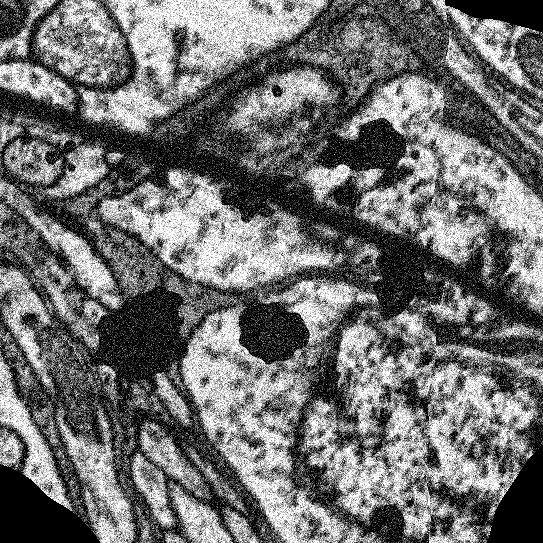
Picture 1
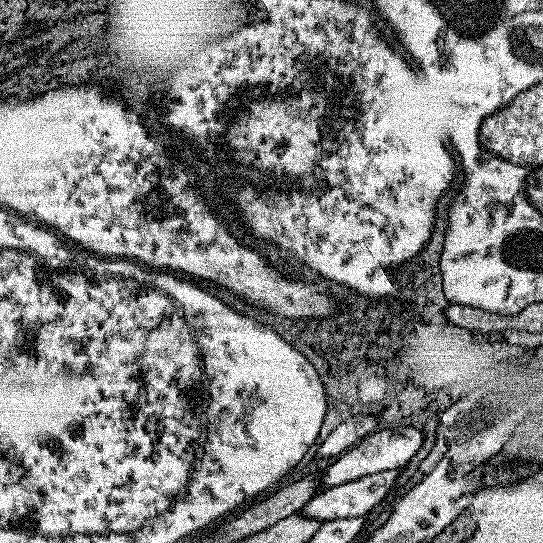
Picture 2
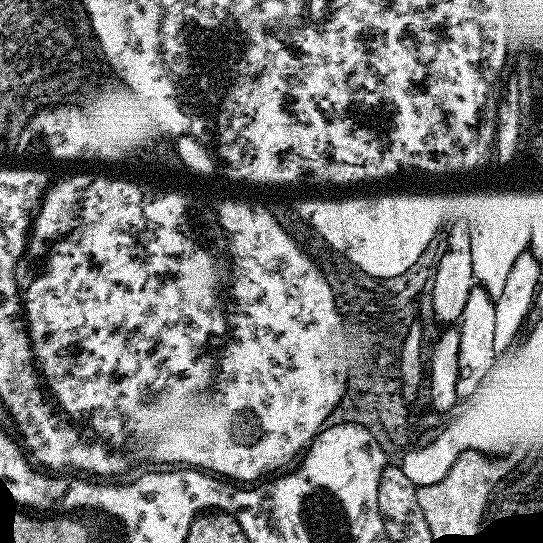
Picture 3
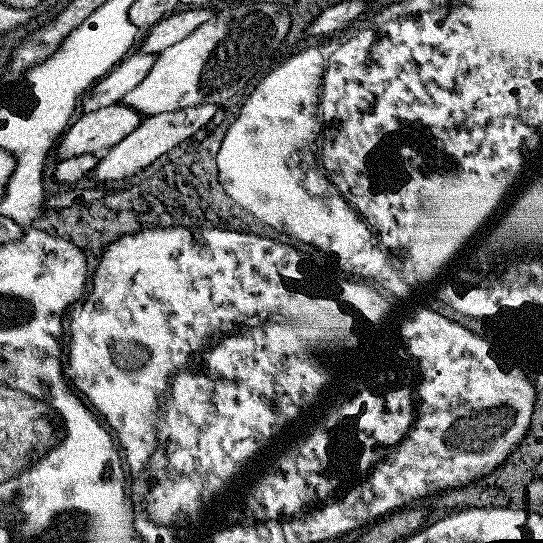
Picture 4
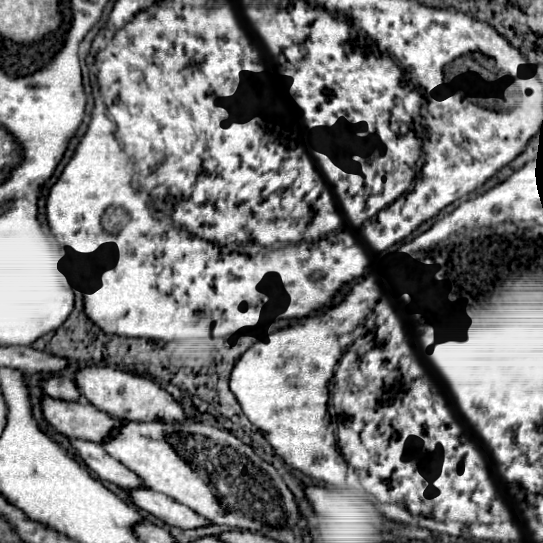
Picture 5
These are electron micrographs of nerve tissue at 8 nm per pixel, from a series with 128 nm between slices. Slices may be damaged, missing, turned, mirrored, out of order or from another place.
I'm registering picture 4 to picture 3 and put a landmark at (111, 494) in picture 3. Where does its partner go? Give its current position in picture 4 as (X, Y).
(131, 519)

